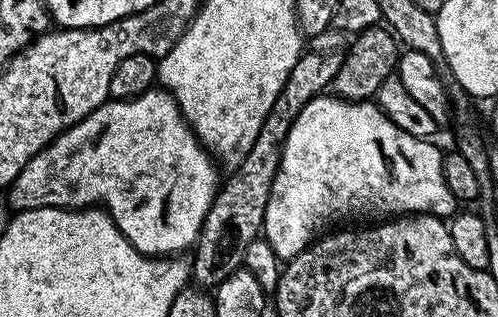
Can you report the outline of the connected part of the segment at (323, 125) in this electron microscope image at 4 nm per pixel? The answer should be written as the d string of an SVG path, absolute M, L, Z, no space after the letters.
M320 95L315 97L305 107L301 107L301 115L293 119L293 127L289 127L289 135L283 144L283 154L277 175L273 179L273 187L269 191L269 203L265 207L265 219L263 220L262 236L267 238L273 251L279 257L280 262L286 263L296 257L301 251L308 249L320 235L326 234L329 227L335 227L339 217L355 217L358 213L387 213L383 215L430 215L440 219L447 219L452 216L453 198L449 187L445 187L445 175L443 174L444 150L435 146L434 140L409 135L409 131L401 131L397 123L387 120L381 115L378 104L366 101L344 101L342 97L334 95Z

